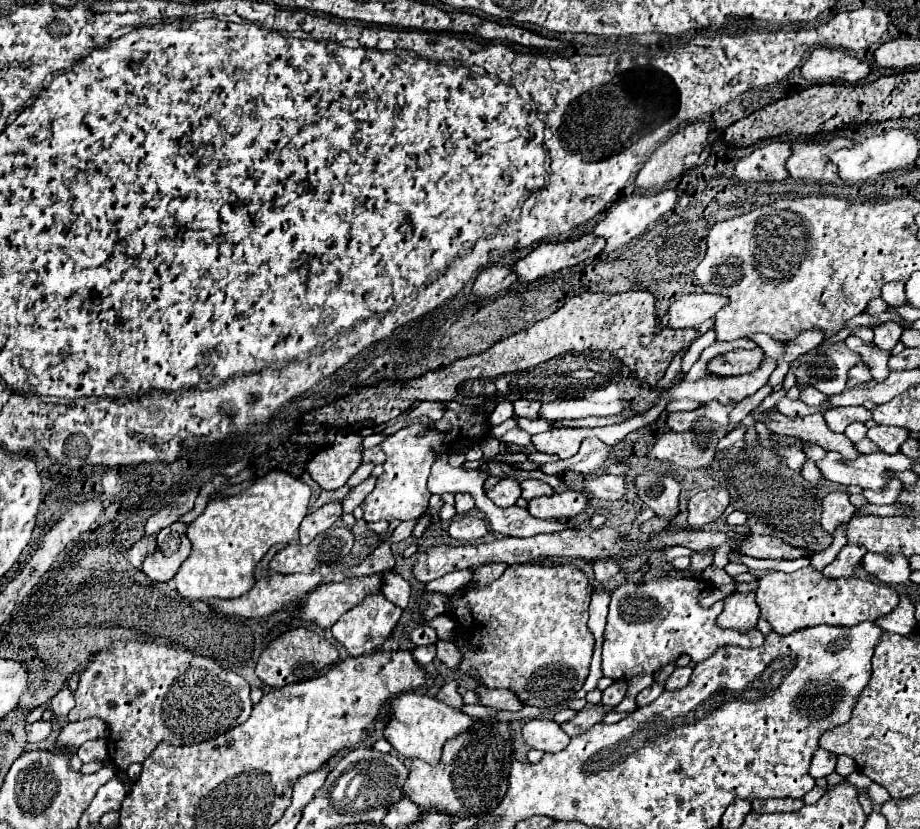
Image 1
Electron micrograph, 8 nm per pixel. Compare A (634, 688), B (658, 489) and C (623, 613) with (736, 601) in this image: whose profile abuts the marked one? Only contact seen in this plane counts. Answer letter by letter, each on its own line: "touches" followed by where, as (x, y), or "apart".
A: apart
B: apart
C: touches (729, 629)

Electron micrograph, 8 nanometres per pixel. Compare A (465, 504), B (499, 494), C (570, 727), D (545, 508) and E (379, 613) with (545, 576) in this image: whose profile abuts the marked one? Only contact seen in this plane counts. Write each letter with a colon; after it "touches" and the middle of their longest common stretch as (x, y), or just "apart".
A: apart
B: apart
C: apart
D: apart
E: apart

